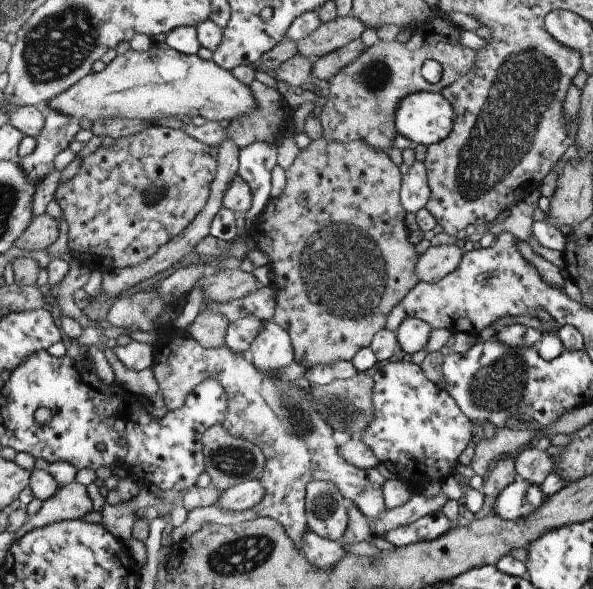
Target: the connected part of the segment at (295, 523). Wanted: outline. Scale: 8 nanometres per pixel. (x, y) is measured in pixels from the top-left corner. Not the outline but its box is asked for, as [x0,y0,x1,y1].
[152,327,387,548]

